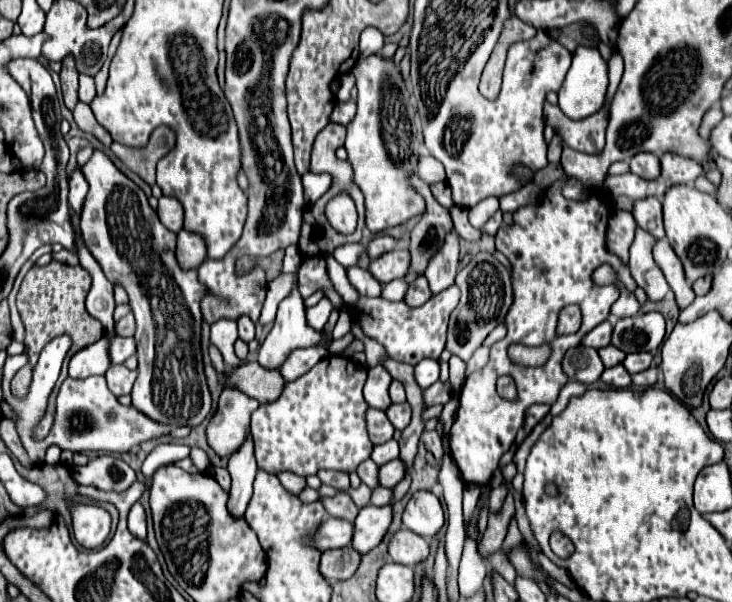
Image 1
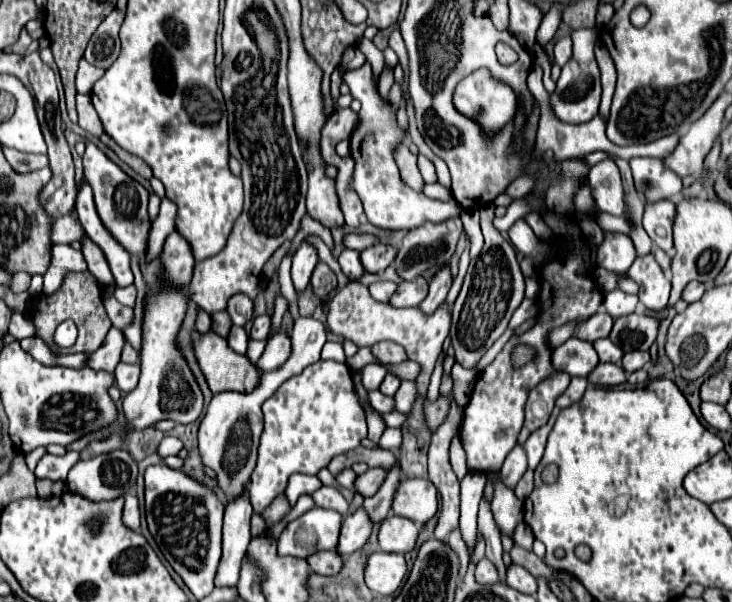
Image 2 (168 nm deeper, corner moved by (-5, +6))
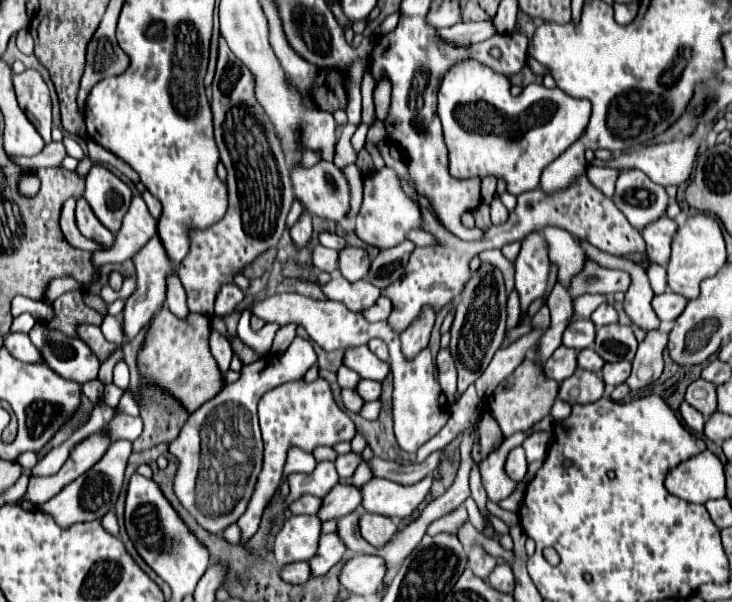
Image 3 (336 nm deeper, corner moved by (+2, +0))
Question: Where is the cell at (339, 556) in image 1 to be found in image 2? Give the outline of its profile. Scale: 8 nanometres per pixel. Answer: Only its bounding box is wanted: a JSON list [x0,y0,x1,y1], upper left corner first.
[308,551,344,575]

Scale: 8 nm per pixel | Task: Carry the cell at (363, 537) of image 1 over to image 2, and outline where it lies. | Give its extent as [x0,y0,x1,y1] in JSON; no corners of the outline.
[336,507,374,555]

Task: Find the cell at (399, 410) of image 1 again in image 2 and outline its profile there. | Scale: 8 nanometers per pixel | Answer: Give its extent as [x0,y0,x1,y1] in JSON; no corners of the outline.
[368,391,396,413]

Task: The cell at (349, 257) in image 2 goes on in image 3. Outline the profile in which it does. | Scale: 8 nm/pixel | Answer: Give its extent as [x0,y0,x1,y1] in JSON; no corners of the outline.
[311,245,337,273]

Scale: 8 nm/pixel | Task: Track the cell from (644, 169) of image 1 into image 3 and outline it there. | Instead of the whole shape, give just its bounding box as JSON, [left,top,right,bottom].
[613,169,667,231]

